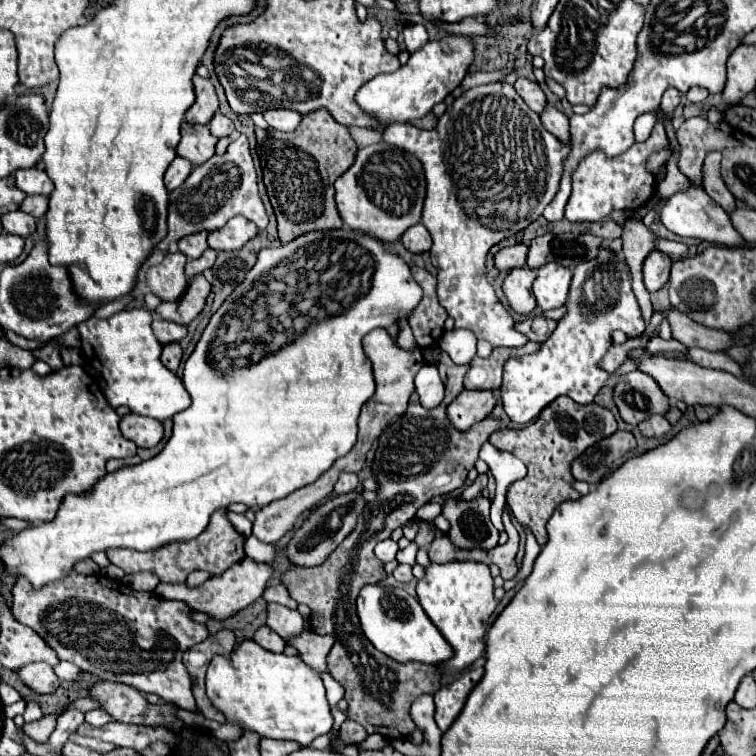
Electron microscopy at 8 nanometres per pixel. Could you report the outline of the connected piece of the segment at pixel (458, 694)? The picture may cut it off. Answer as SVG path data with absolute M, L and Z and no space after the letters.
M477 663L471 671L467 671L463 677L455 679L453 683L441 687L435 693L435 705L437 705L437 713L435 713L435 721L439 725L441 731L447 731L451 727L451 723L457 719L457 715L461 713L467 695L471 693L471 689L481 681L485 669L481 663Z

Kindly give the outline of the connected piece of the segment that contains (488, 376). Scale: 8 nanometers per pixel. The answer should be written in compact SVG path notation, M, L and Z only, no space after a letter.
M529 341L525 347L521 349L493 349L491 357L481 359L475 357L469 363L469 373L465 375L465 389L491 389L497 391L501 387L501 375L503 375L503 365L507 359L511 357L521 357L521 355L529 355L533 351L539 351L541 343Z

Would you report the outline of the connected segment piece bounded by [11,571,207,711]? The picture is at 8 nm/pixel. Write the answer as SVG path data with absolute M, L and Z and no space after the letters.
M71 571L67 577L47 583L41 589L33 589L25 577L19 577L13 585L13 615L27 627L37 631L45 643L59 655L61 661L75 663L79 669L97 675L105 681L117 681L139 689L141 693L155 693L165 703L173 703L179 709L199 711L193 697L193 681L187 673L181 657L183 653L207 639L207 629L195 623L189 613L191 609L181 601L167 601L155 593L135 591L125 581L109 579L107 575L79 575Z

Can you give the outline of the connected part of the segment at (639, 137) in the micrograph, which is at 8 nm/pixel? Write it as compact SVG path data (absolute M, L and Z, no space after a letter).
M645 113L637 119L637 127L635 127L635 141L637 143L643 143L649 135L651 135L651 129L655 125L655 113Z

